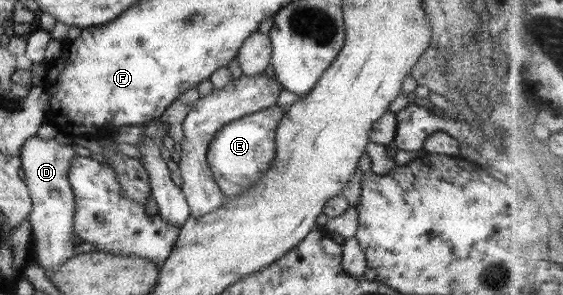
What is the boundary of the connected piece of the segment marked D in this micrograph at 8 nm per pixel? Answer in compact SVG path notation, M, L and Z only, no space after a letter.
M36 135L23 144L19 157L25 171L25 185L32 198L32 209L28 216L32 236L30 255L47 274L54 266L73 258L76 255L75 248L80 244L73 228L75 195L68 178L71 161L77 154L72 144L59 144L57 140L47 140Z

